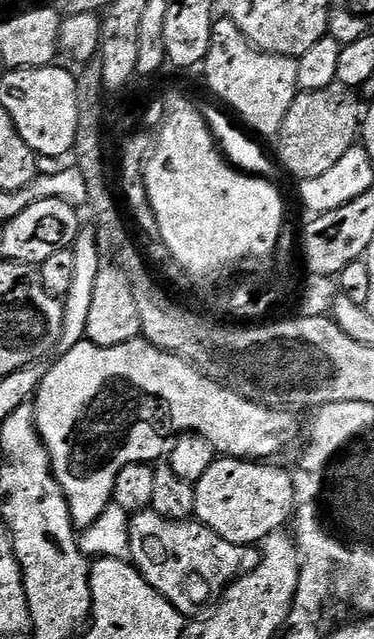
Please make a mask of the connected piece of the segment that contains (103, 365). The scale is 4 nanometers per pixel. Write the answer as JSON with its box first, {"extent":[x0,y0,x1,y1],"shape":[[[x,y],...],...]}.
{"extent":[33,337,299,529],"shape":[[[142,337],[133,341],[125,341],[125,345],[115,345],[113,347],[98,347],[84,341],[73,345],[73,349],[62,352],[58,357],[60,359],[51,368],[48,366],[44,370],[41,385],[38,391],[35,392],[33,400],[35,424],[51,458],[51,472],[55,474],[55,479],[61,485],[61,489],[67,498],[67,504],[71,510],[71,520],[79,529],[93,525],[93,521],[97,521],[97,517],[101,517],[101,513],[105,513],[105,509],[112,503],[113,481],[117,481],[117,473],[121,473],[121,469],[125,469],[125,465],[133,465],[134,463],[154,464],[156,461],[162,460],[168,454],[169,444],[178,436],[190,433],[205,437],[209,441],[209,445],[213,445],[215,452],[223,457],[263,461],[268,458],[266,455],[273,454],[286,439],[293,438],[299,431],[299,423],[295,420],[298,418],[292,412],[280,411],[273,407],[262,407],[260,403],[249,401],[245,396],[232,391],[231,388],[224,387],[221,383],[214,383],[191,364],[176,355],[172,355],[169,351],[162,351],[160,347],[154,347],[148,339]]]}

